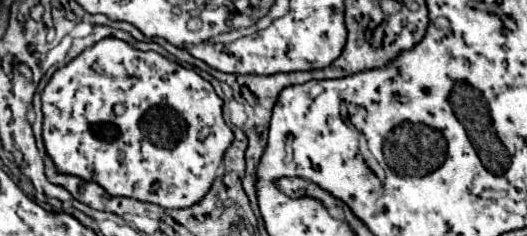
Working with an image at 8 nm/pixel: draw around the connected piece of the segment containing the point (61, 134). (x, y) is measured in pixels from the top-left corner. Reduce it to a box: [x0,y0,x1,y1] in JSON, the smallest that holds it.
[41,38,233,210]

